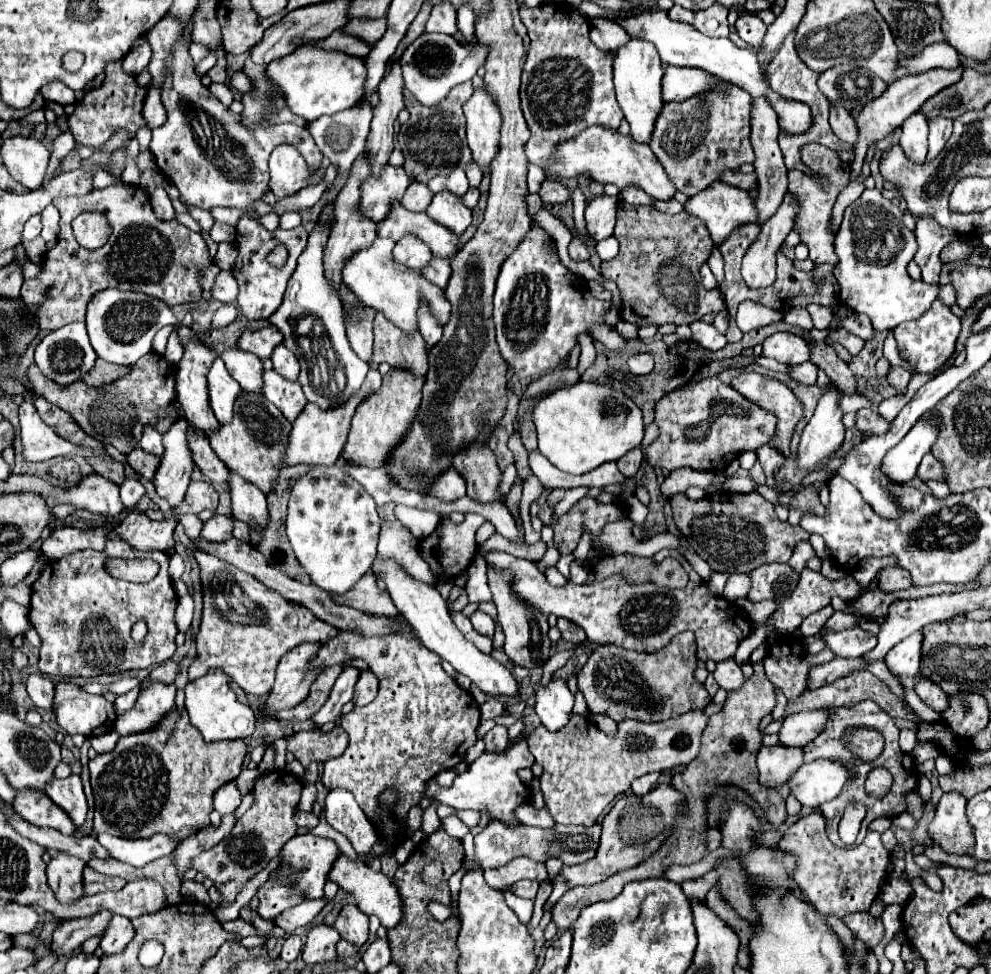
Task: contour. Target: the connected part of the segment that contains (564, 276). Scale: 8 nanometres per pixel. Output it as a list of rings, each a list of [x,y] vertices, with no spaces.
[[[533,226],[531,232],[525,234],[519,248],[503,262],[501,274],[497,278],[495,288],[495,328],[497,328],[497,344],[503,360],[513,368],[513,374],[517,378],[539,378],[547,372],[553,372],[559,368],[571,354],[571,350],[579,344],[579,334],[589,334],[589,330],[597,324],[605,324],[605,316],[609,312],[611,302],[599,300],[589,292],[589,286],[583,278],[569,272],[557,254],[547,252],[545,244],[551,240],[551,236],[539,228]]]

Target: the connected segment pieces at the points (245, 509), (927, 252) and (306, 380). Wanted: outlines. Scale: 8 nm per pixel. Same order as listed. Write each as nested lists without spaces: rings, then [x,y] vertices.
[[[229,470],[229,494],[231,494],[233,516],[237,520],[243,520],[249,526],[267,524],[265,494],[255,484],[243,480],[233,470]]]
[[[919,218],[917,228],[915,228],[915,238],[917,238],[919,250],[913,260],[921,268],[921,280],[927,284],[937,284],[941,266],[943,266],[939,254],[943,246],[947,246],[951,240],[957,238],[957,234],[953,230],[939,228],[929,218]]]
[[[323,224],[323,228],[311,230],[307,246],[297,260],[297,268],[289,278],[283,304],[279,306],[279,312],[269,316],[269,322],[279,328],[285,338],[283,344],[291,348],[291,352],[299,358],[299,384],[303,386],[305,398],[319,408],[339,408],[343,400],[349,400],[363,386],[369,364],[363,362],[349,346],[349,340],[345,336],[343,304],[339,300],[335,284],[325,278],[323,256],[327,238],[327,224]]]

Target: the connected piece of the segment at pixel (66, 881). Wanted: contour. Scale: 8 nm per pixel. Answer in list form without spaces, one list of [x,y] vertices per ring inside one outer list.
[[[59,852],[57,856],[51,858],[51,862],[47,864],[47,884],[51,886],[59,900],[71,902],[83,894],[81,888],[83,868],[85,862],[67,852]]]

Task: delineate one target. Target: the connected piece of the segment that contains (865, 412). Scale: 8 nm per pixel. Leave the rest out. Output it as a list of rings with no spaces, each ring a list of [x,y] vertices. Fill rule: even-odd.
[[[861,408],[857,412],[857,418],[855,418],[855,426],[861,430],[861,432],[869,432],[869,434],[883,434],[889,430],[889,422],[883,420],[877,412],[869,410],[869,408]]]

